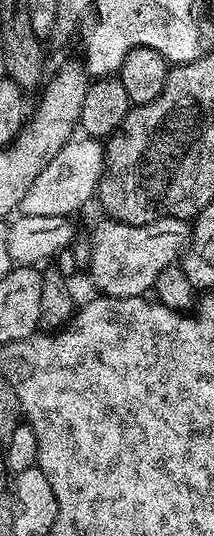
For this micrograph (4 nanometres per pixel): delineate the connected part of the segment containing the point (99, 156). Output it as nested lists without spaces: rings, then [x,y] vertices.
[[[88,136],[70,139],[59,150],[55,162],[51,163],[40,176],[33,181],[29,194],[23,196],[19,210],[21,214],[31,216],[71,216],[96,195],[104,177],[107,163],[107,150],[102,141]]]

